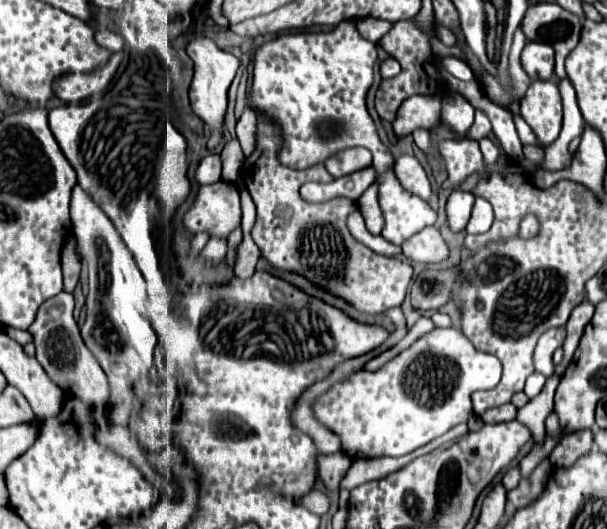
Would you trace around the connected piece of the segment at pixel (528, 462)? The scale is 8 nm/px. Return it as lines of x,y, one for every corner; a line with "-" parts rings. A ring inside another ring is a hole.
546,437
546,441
544,441
542,447
532,447
532,451
520,461
520,475
522,477
530,477
530,473
534,471
534,467
542,461
542,457
550,455
550,451
554,449
554,445
556,445
556,441
552,441
550,437

